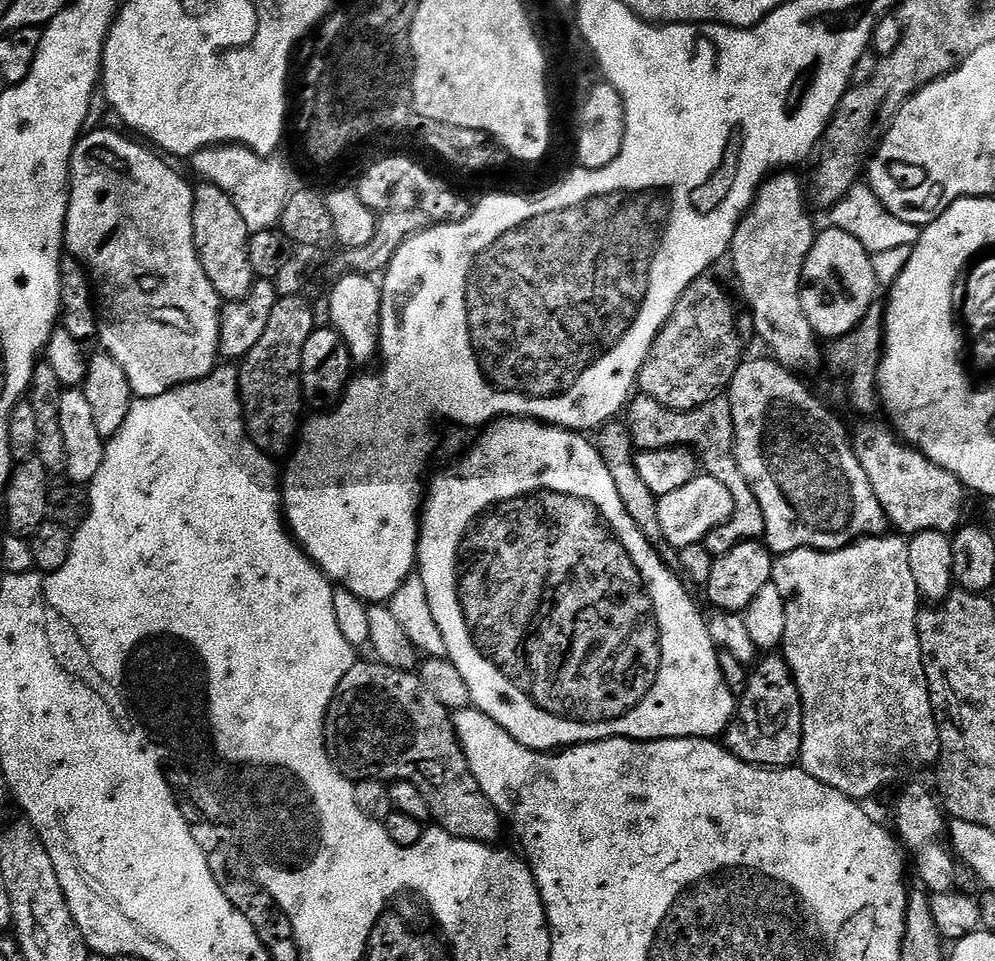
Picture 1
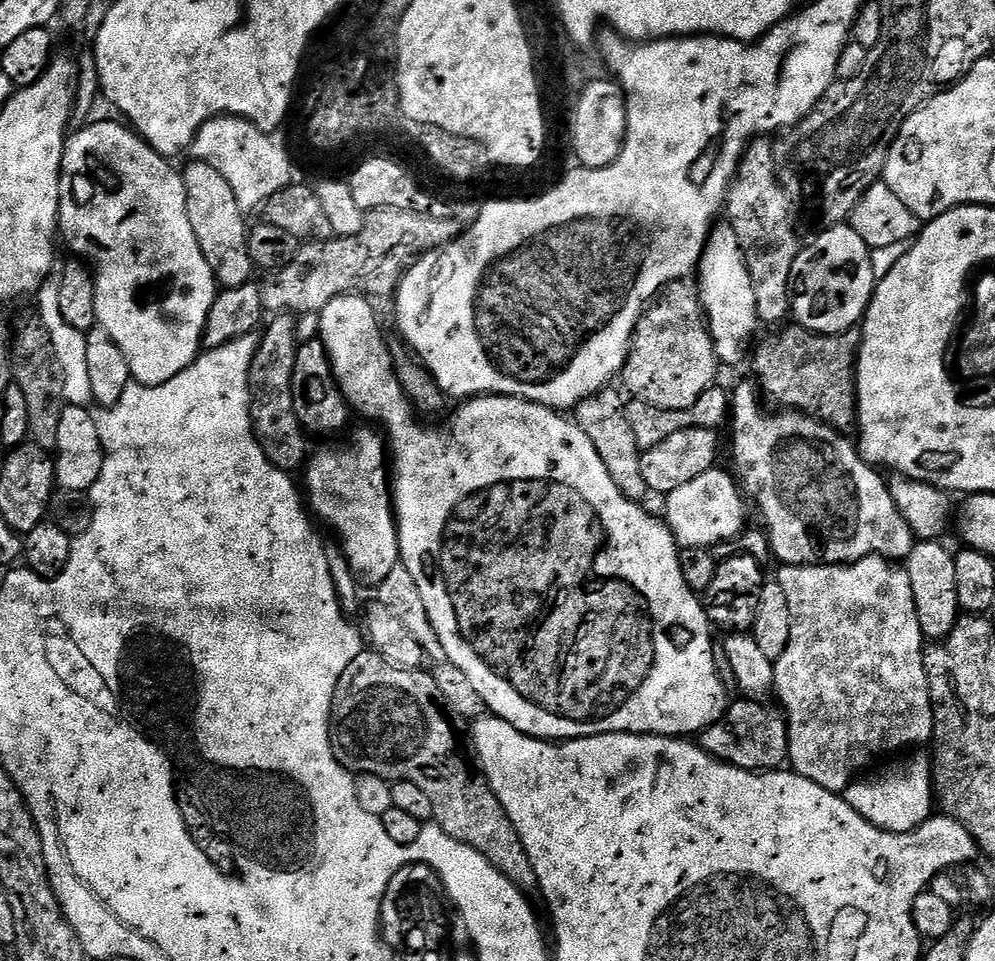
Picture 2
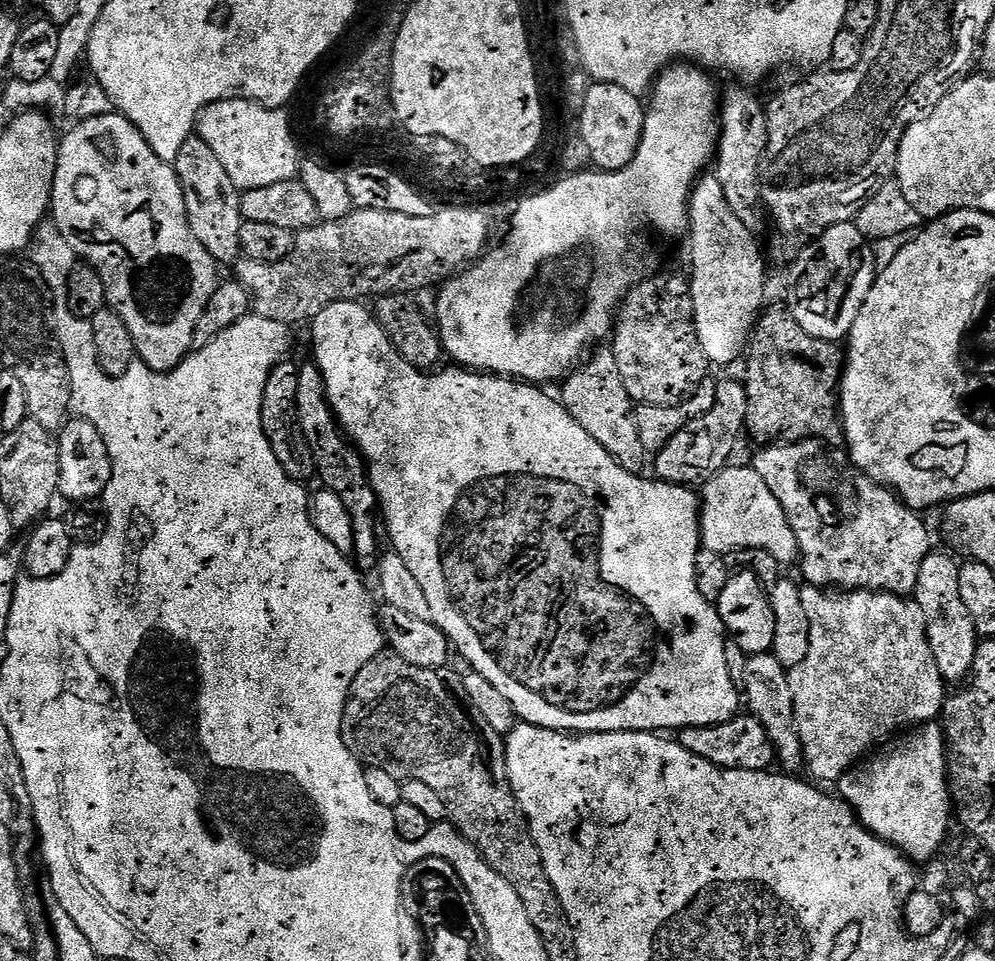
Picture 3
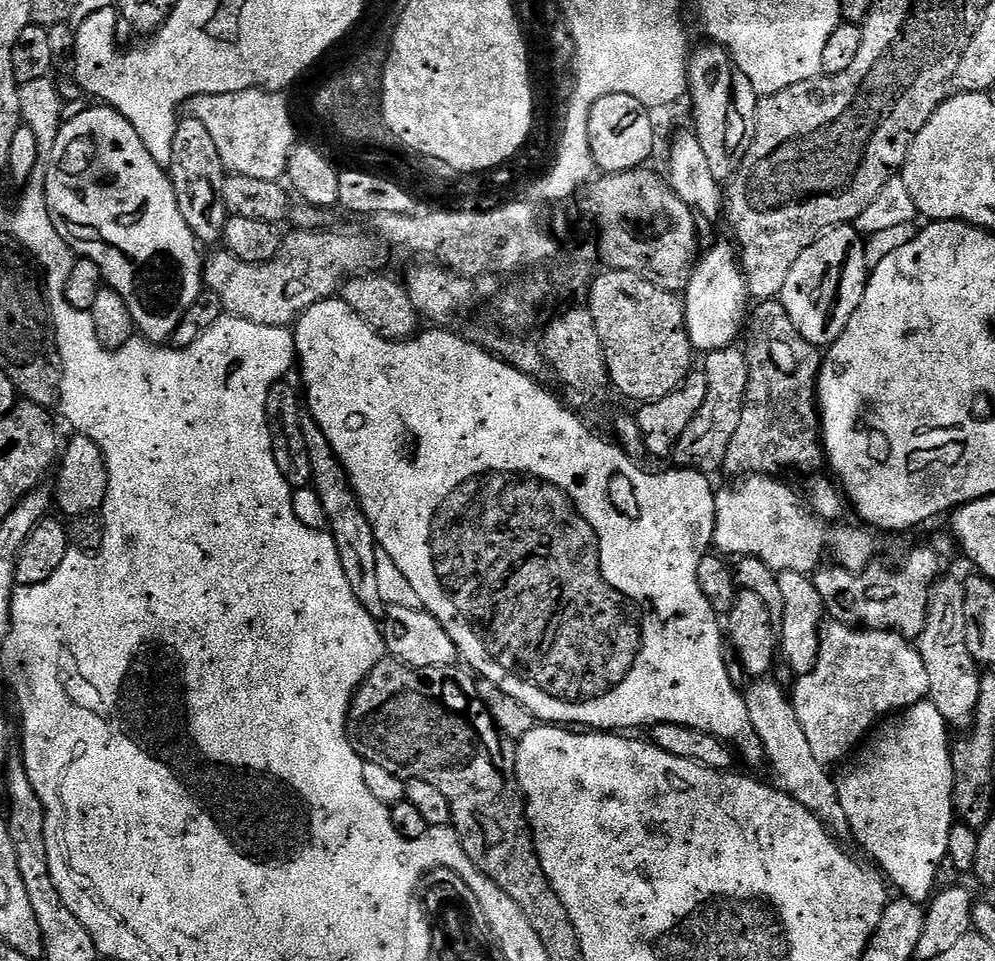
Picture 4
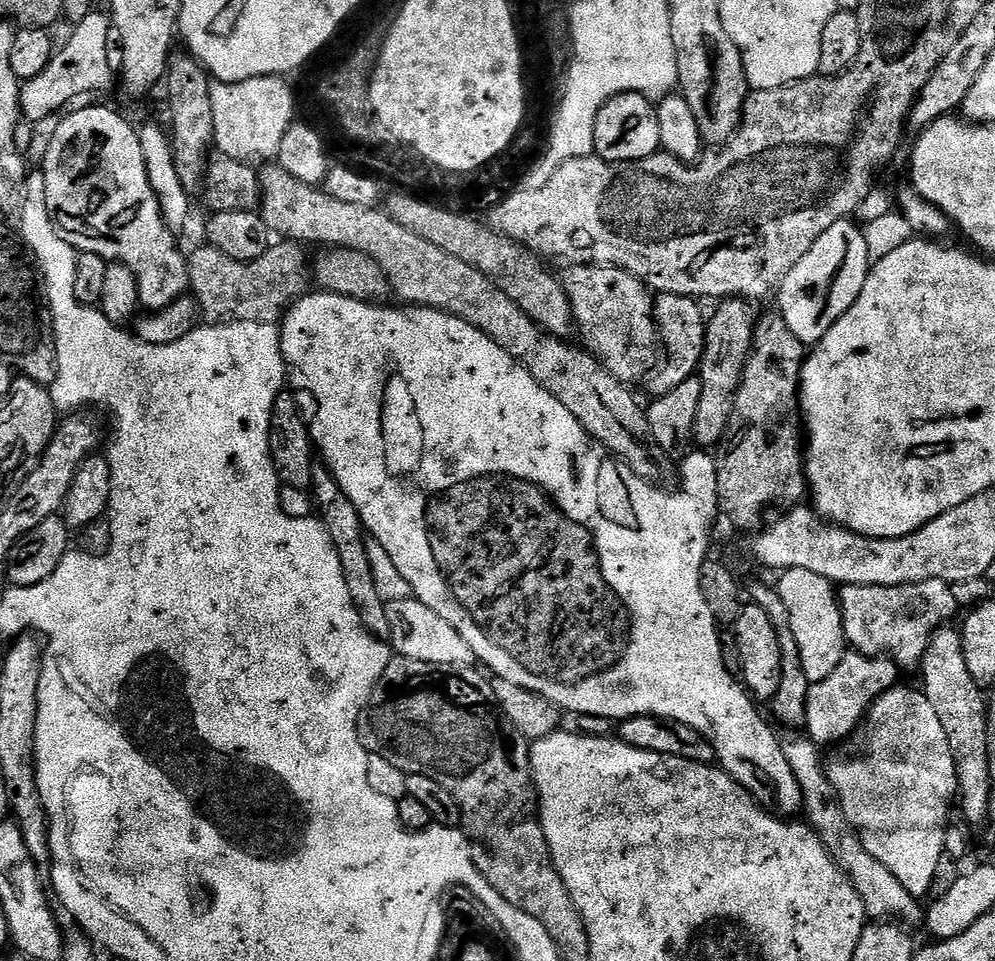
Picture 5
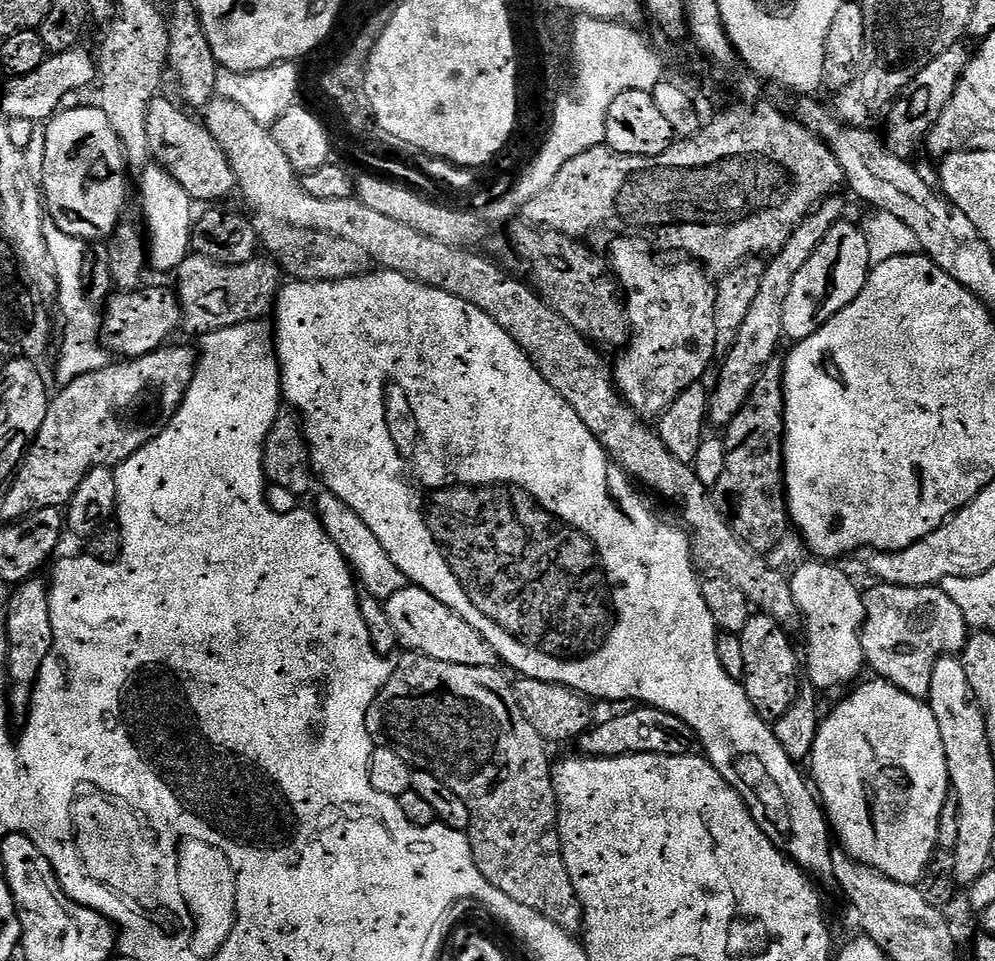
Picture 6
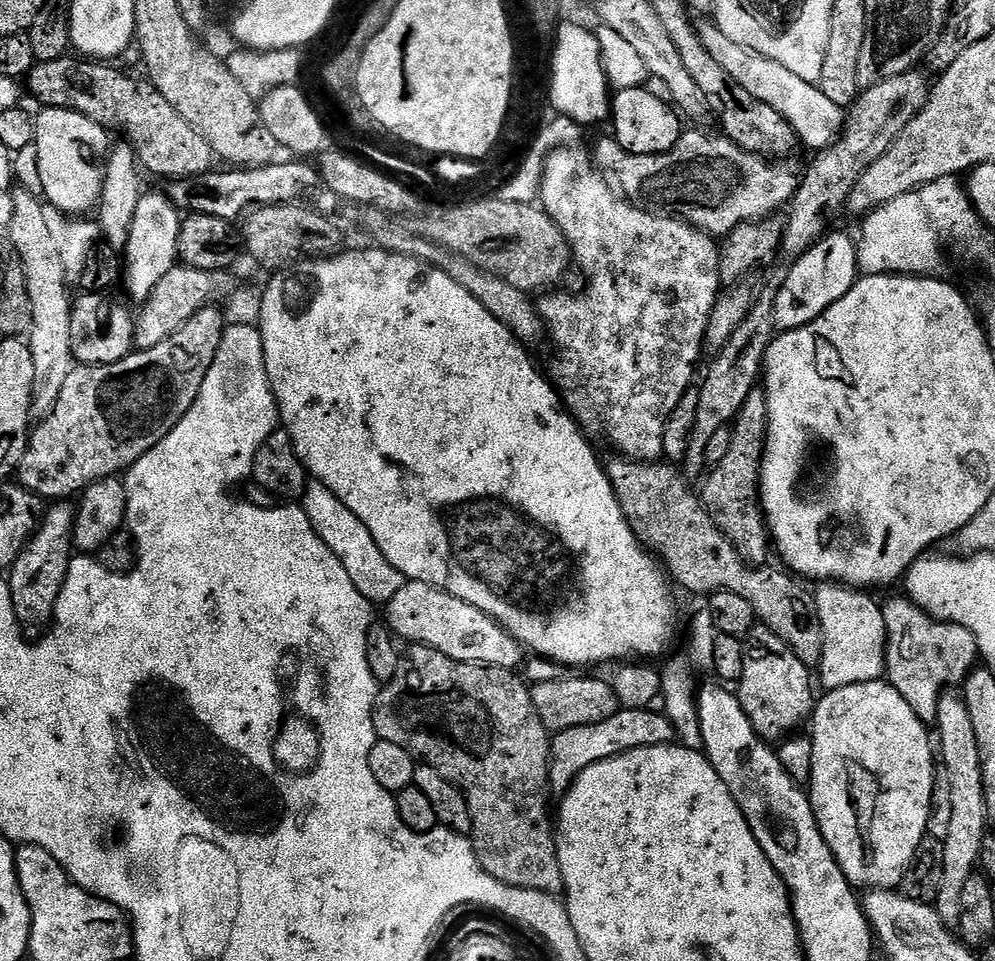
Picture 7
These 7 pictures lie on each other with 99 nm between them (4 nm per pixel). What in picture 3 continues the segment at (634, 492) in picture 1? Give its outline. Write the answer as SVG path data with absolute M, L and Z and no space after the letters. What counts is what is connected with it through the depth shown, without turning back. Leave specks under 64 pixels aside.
M610 352L604 356L596 356L592 361L581 363L573 367L572 371L564 377L559 385L558 399L564 408L626 470L637 474L643 473L646 453L642 446L642 438L638 438L636 417L633 415L634 402L626 394L622 386L621 375L618 374L618 364Z

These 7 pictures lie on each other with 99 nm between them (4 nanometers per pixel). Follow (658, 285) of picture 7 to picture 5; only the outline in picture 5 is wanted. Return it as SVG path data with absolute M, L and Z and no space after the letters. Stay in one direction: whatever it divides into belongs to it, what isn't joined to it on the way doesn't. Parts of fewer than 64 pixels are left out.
M660 294L655 297L656 329L660 332L663 355L666 354L668 357L665 360L663 357L662 363L655 369L651 379L647 381L653 397L670 394L670 390L674 390L674 386L682 386L682 382L686 382L686 378L697 375L700 359L704 353L706 312L703 312L696 304L699 303L690 296Z

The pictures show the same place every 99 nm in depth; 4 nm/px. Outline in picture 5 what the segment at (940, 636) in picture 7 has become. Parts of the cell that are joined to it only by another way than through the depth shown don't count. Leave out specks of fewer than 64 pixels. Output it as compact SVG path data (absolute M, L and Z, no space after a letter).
M941 580L902 586L850 586L839 589L844 639L864 656L883 656L901 670L919 669L926 646L937 630L956 616L956 589Z

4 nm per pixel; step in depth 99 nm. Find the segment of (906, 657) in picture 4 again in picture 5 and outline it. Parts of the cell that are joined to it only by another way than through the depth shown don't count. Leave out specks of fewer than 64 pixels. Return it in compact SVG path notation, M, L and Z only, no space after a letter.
M855 650L845 651L842 662L822 682L811 685L806 698L806 734L817 746L839 745L859 728L872 703L891 688L897 687L896 680L902 676L901 669L883 656L864 656Z

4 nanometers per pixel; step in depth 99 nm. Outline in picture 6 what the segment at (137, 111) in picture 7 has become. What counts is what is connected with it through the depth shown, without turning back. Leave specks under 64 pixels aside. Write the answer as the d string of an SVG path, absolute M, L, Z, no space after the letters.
M161 94L150 102L148 137L151 159L167 170L194 202L220 202L216 200L226 199L231 192L237 191L238 185L226 154L222 154L222 146L214 142L214 134L210 134L210 130L197 117L195 120L194 117L187 116L183 112L185 109L175 99L167 100L166 96Z

